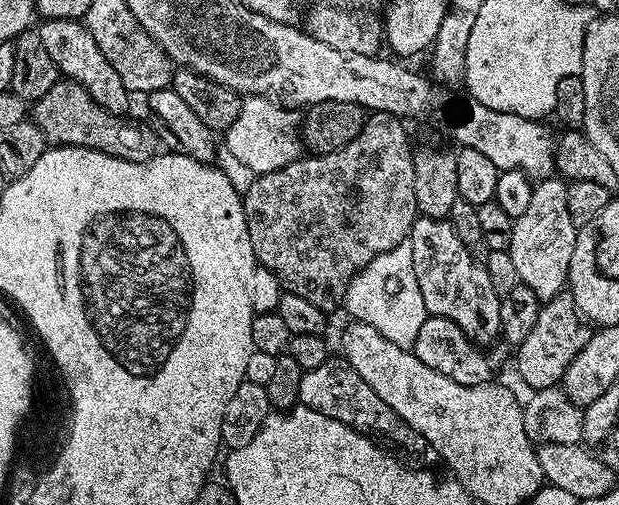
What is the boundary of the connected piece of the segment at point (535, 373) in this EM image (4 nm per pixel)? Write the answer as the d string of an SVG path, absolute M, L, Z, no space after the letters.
M562 293L553 299L544 300L531 333L523 340L523 345L515 348L518 377L533 391L558 386L567 373L571 361L575 361L583 345L587 345L590 334L590 328L586 326L581 314L577 312L572 295Z

